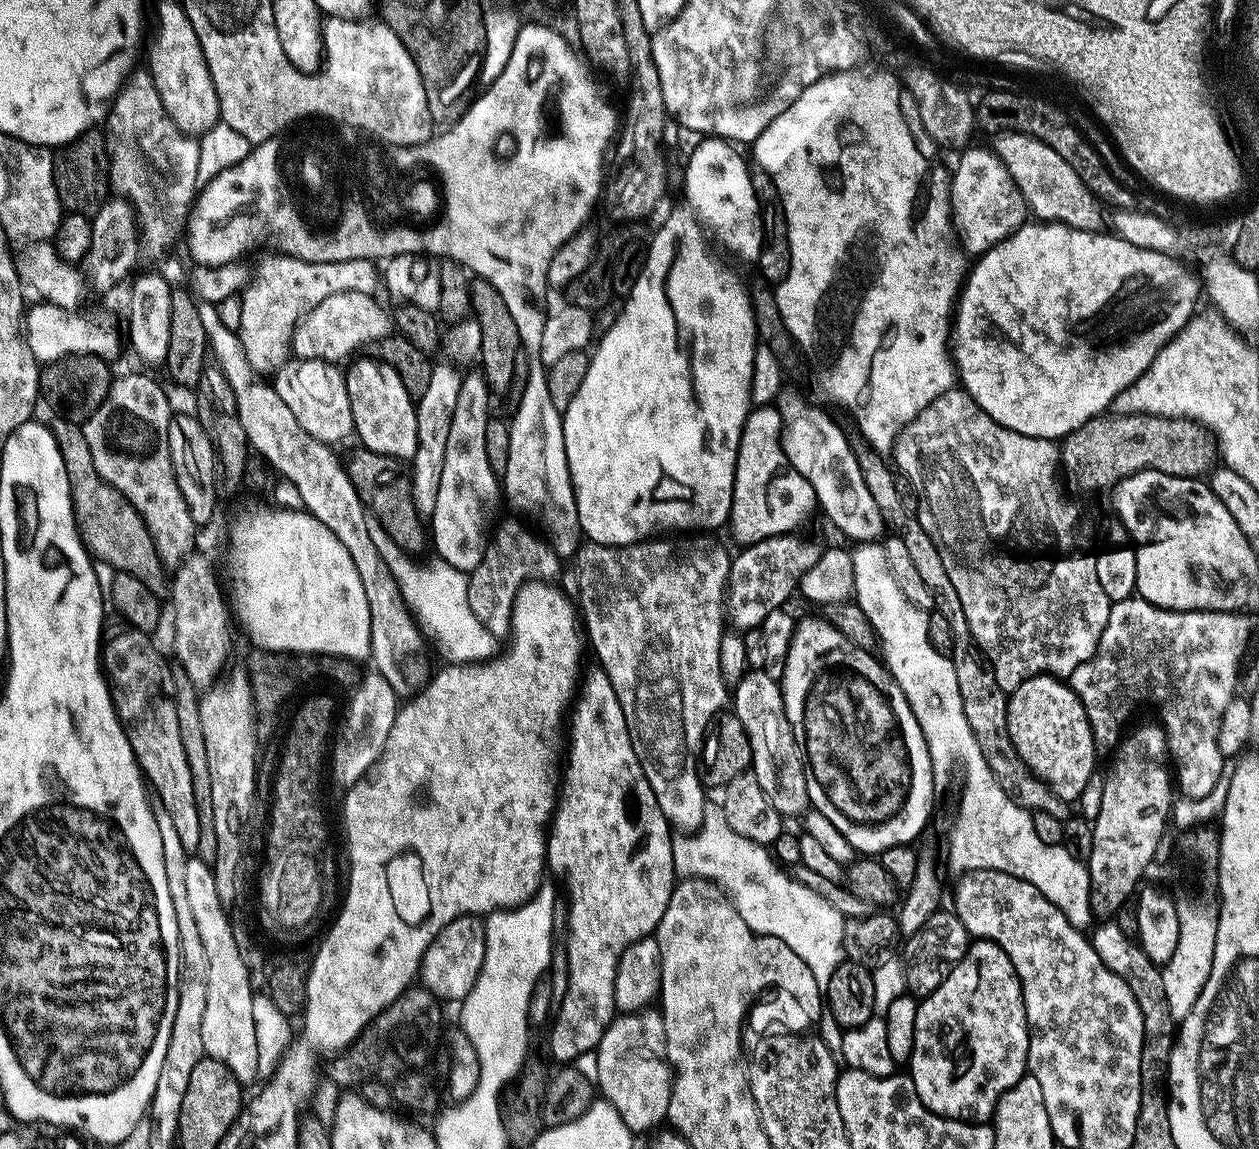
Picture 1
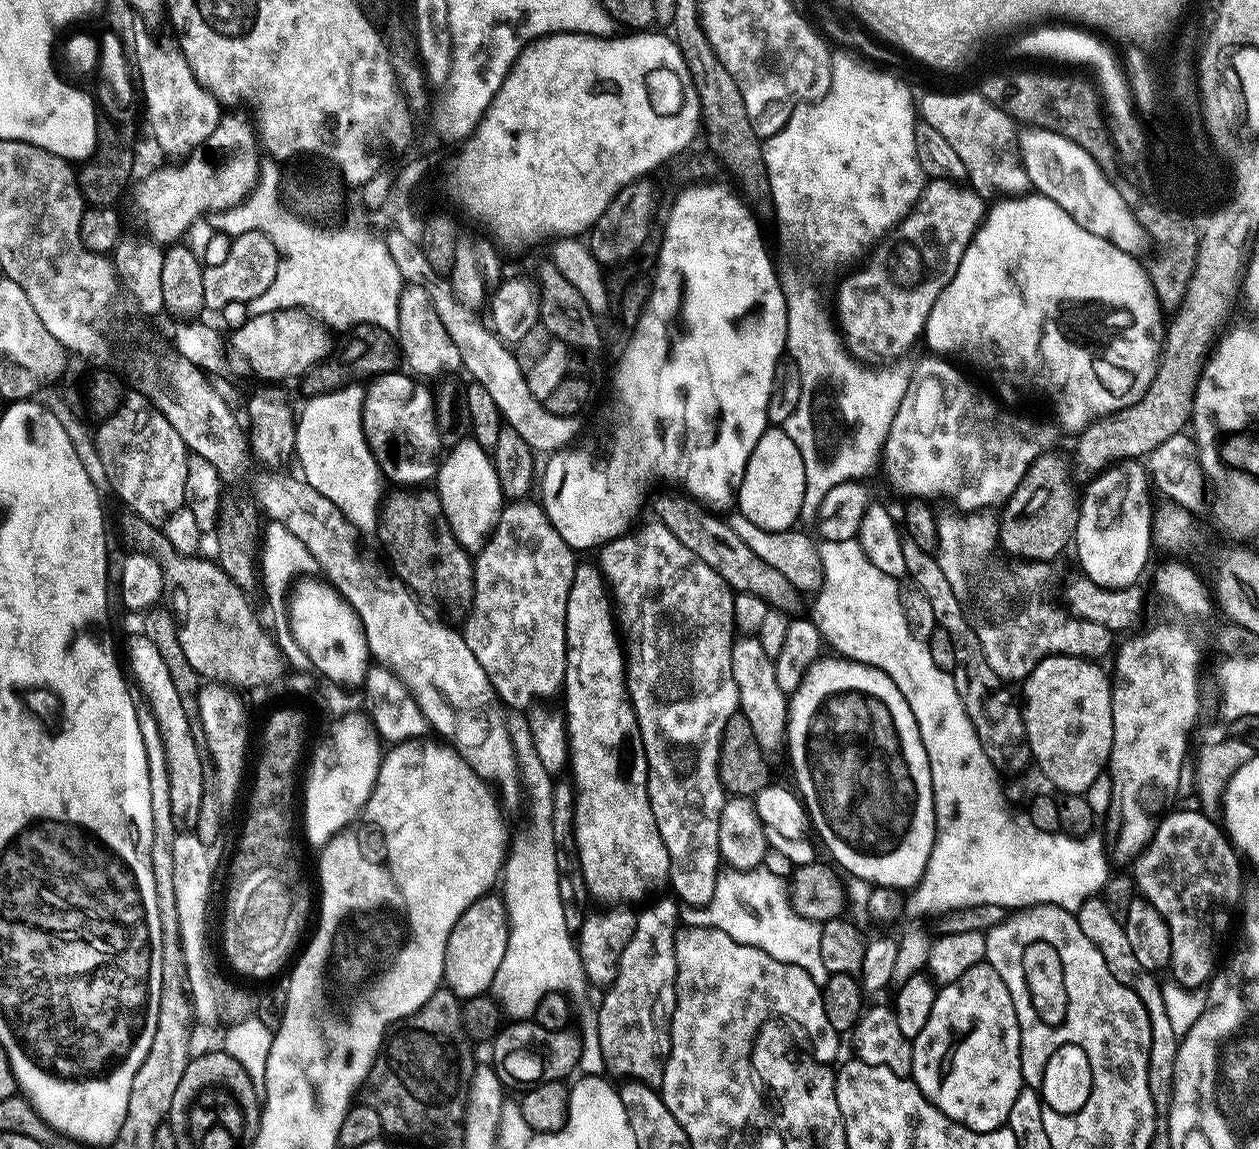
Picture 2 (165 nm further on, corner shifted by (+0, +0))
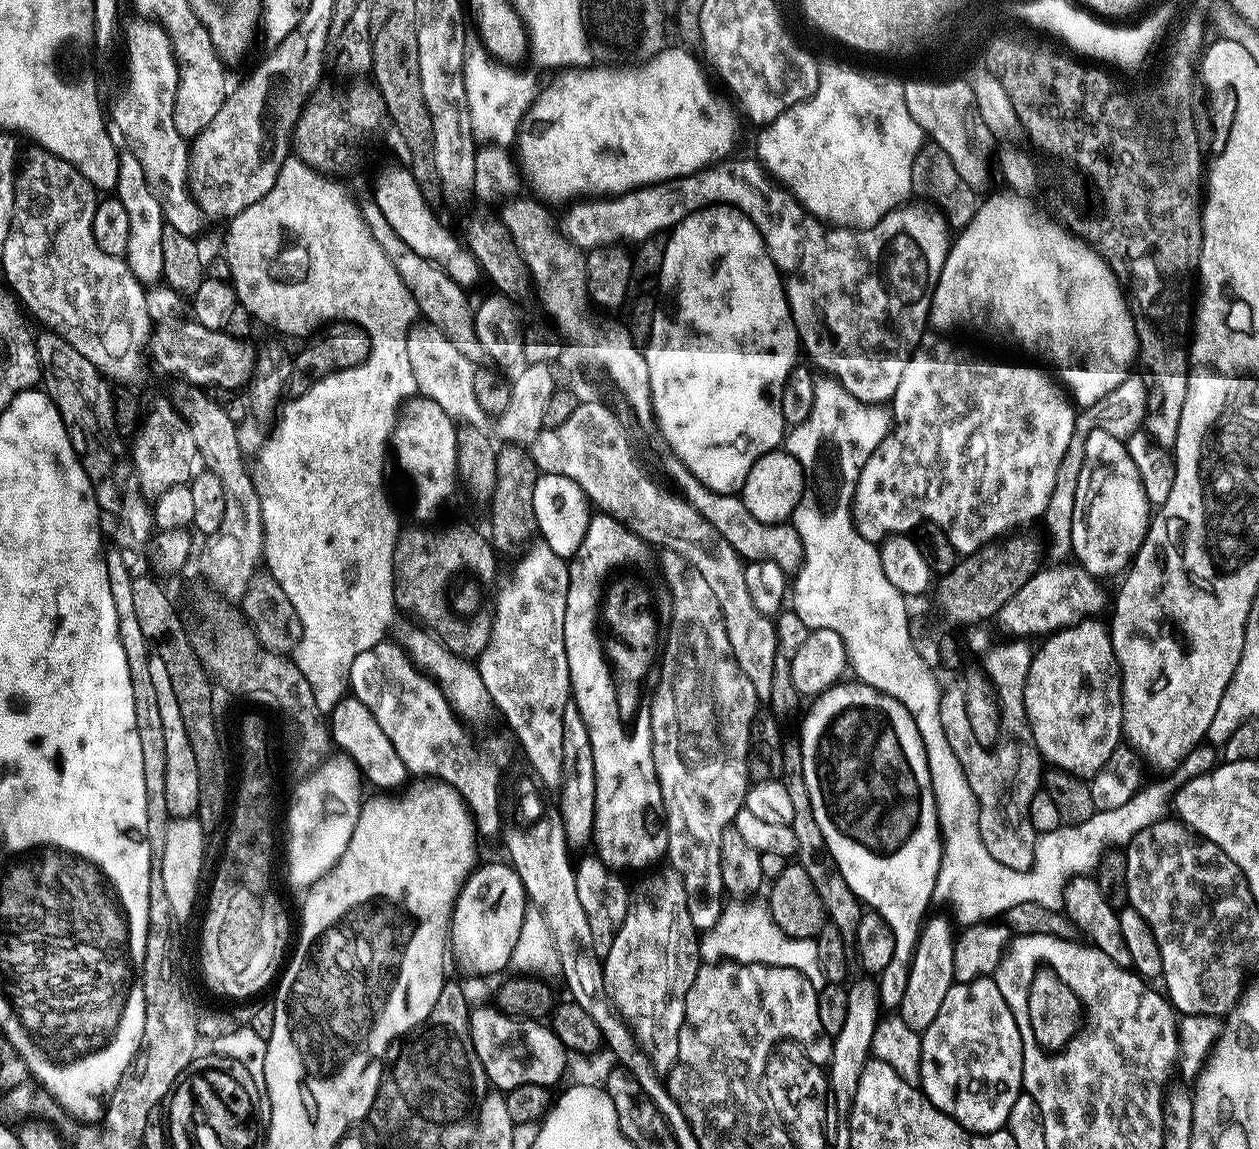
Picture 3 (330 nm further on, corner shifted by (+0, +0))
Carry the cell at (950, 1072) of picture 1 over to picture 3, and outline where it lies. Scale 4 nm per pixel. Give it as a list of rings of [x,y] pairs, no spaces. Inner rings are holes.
[[[980,976],[974,982],[954,982],[920,1041],[919,1087],[928,1101],[970,1132],[1001,1131],[1014,1102],[1022,1095],[1024,1079],[1022,1038],[995,979]]]

